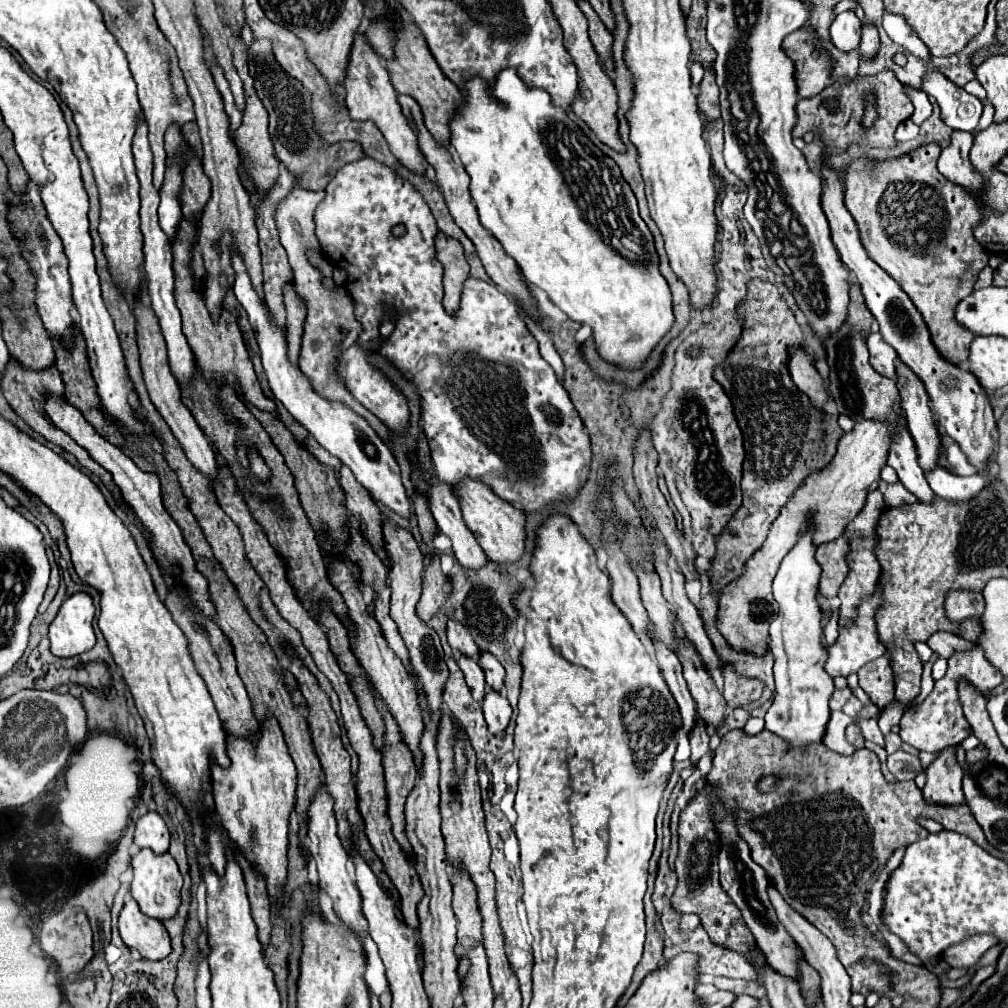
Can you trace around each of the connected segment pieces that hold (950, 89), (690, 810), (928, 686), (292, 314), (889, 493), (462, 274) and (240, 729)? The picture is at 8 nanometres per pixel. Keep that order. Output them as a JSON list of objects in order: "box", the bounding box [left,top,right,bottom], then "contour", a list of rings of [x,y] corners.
[{"box":[923,67,983,131],"contour":[[[931,67],[923,77],[923,85],[925,85],[925,91],[937,99],[941,107],[941,119],[947,127],[957,131],[973,131],[977,127],[983,111],[983,105],[977,97],[949,83],[949,79],[933,71]]]},{"box":[671,791,757,963],"contour":[[[701,791],[687,803],[679,817],[679,855],[675,861],[675,873],[679,877],[679,883],[671,897],[671,905],[681,915],[699,915],[701,925],[705,927],[713,943],[743,953],[745,959],[751,963],[753,959],[749,951],[757,949],[757,943],[749,927],[745,927],[741,911],[737,911],[737,905],[729,899],[729,895],[720,885],[718,855],[719,843],[717,831],[713,831],[713,815],[709,815],[709,799]]]},{"box":[904,653,938,712],"contour":[[[933,653],[931,659],[924,665],[921,679],[921,693],[919,694],[919,697],[917,697],[917,699],[913,701],[912,704],[906,705],[904,712],[907,711],[909,707],[913,707],[913,705],[916,705],[917,703],[925,700],[925,698],[933,690],[935,681],[933,681],[933,678],[931,677],[931,671],[932,671],[932,665],[935,662],[935,659],[937,658],[938,655],[936,653]]]},{"box":[285,287,305,365],"contour":[[[285,287],[285,305],[287,305],[287,343],[289,343],[289,361],[297,365],[299,349],[301,349],[301,335],[303,335],[303,321],[305,321],[305,305],[297,297],[295,287]]]},{"box":[883,483,917,507],"contour":[[[889,483],[883,487],[883,499],[887,507],[899,507],[903,503],[915,503],[917,497],[903,487],[903,483]]]},{"box":[435,231,469,315],"contour":[[[441,231],[435,235],[435,247],[437,247],[437,259],[445,267],[443,307],[445,307],[447,313],[453,315],[459,309],[463,281],[469,277],[469,263],[463,255],[461,243],[457,243],[457,239],[453,239],[453,237],[449,237]]]},{"box":[165,589,259,737],"contour":[[[181,589],[179,591],[169,591],[169,599],[171,599],[171,605],[165,605],[165,607],[173,615],[173,621],[181,627],[181,631],[189,639],[189,649],[191,649],[191,657],[193,657],[195,669],[203,677],[203,681],[205,681],[205,685],[207,685],[207,689],[209,689],[209,693],[211,693],[211,697],[215,701],[219,717],[225,723],[225,729],[231,731],[233,735],[243,735],[243,737],[255,735],[259,723],[257,723],[257,719],[253,715],[253,707],[251,707],[249,695],[245,691],[245,685],[243,685],[241,677],[237,675],[233,649],[227,643],[227,637],[223,635],[223,631],[213,621],[203,619],[201,613],[191,611],[185,605],[187,599],[185,599],[185,595],[181,595]]]}]

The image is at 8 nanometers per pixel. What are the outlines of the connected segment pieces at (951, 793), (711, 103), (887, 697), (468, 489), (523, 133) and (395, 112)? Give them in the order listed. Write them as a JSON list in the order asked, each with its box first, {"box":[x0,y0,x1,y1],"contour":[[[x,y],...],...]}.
[{"box":[923,747,965,805],"contour":[[[947,747],[939,753],[939,759],[933,761],[927,769],[927,783],[923,787],[925,803],[935,805],[961,805],[965,801],[961,789],[961,767],[955,761],[953,747]]]},{"box":[699,71,721,121],"contour":[[[705,71],[705,77],[699,89],[699,111],[705,113],[707,121],[715,121],[721,117],[719,115],[719,87],[711,71]]]},{"box":[857,655,895,709],"contour":[[[887,655],[861,667],[857,675],[859,675],[859,687],[869,695],[873,705],[885,709],[893,701],[895,685],[893,685],[893,671],[889,667]]]},{"box":[457,479,525,565],"contour":[[[463,479],[461,487],[457,487],[457,495],[463,521],[475,535],[477,543],[483,547],[485,555],[495,563],[509,565],[519,561],[525,551],[525,515],[511,503],[497,497],[491,487],[475,479]]]},{"box":[451,69,675,369],"contour":[[[503,69],[497,73],[495,83],[487,83],[481,77],[471,77],[465,81],[465,97],[463,103],[457,107],[455,115],[451,117],[451,147],[457,153],[459,161],[463,163],[465,171],[471,177],[469,183],[469,191],[473,197],[473,203],[477,207],[479,219],[481,223],[497,237],[497,241],[503,245],[505,253],[509,257],[515,259],[515,263],[519,265],[523,277],[529,283],[535,283],[537,287],[541,287],[547,297],[561,309],[567,313],[569,319],[589,325],[593,329],[593,337],[597,343],[597,349],[601,353],[603,359],[627,367],[627,369],[639,369],[649,351],[659,343],[659,339],[669,331],[669,327],[673,325],[675,317],[673,317],[673,307],[671,307],[671,291],[667,281],[661,277],[659,273],[659,257],[653,245],[653,235],[647,229],[645,221],[639,217],[639,209],[637,209],[637,199],[629,187],[629,183],[625,183],[625,179],[621,177],[621,171],[617,167],[617,163],[607,157],[583,131],[581,127],[567,115],[565,109],[559,109],[557,105],[553,105],[551,95],[545,89],[535,89],[535,87],[527,87],[523,83],[523,79],[519,79],[517,69]]]},{"box":[343,31,425,175],"contour":[[[357,31],[357,35],[355,35],[353,55],[349,55],[349,67],[347,67],[347,75],[343,79],[343,87],[345,87],[345,105],[349,109],[349,115],[357,121],[371,119],[385,133],[385,139],[387,139],[393,155],[397,155],[397,159],[407,169],[411,169],[419,175],[425,175],[425,163],[423,163],[425,159],[417,147],[417,137],[413,135],[405,115],[401,113],[401,107],[397,103],[397,93],[389,81],[387,69],[381,65],[379,55],[369,47],[369,41],[363,31]]]}]

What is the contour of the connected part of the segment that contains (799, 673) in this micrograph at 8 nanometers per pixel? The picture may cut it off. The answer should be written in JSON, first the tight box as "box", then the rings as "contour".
{"box":[765,531,833,747],"contour":[[[805,531],[799,539],[799,543],[785,555],[781,561],[781,567],[773,581],[773,595],[779,603],[779,617],[771,623],[771,653],[775,657],[775,701],[771,709],[765,715],[765,729],[771,733],[783,737],[793,747],[805,747],[809,743],[817,743],[825,735],[825,725],[829,721],[829,699],[833,693],[833,679],[825,673],[823,665],[827,661],[827,647],[823,637],[823,623],[821,623],[821,611],[817,605],[817,587],[819,587],[819,575],[821,567],[815,561],[815,549],[811,543],[813,531]]]}

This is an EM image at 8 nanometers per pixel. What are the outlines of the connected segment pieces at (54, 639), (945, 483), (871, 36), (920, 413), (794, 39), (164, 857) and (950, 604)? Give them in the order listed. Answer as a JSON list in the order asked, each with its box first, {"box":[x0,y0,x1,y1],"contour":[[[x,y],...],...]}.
[{"box":[49,593,95,657],"contour":[[[75,593],[61,605],[49,625],[51,653],[55,657],[75,657],[95,645],[93,633],[95,605],[87,593]]]},{"box":[925,467,987,501],"contour":[[[941,467],[929,471],[925,479],[935,495],[943,499],[951,499],[951,501],[969,501],[987,485],[985,475],[975,473],[971,477],[959,477],[959,475],[949,475],[949,471]]]},{"box":[859,23,879,61],"contour":[[[863,23],[863,37],[861,37],[861,45],[859,45],[859,53],[863,59],[871,61],[877,53],[879,53],[879,31],[875,27],[875,23]]]},{"box":[895,363,941,471],"contour":[[[903,363],[895,365],[897,371],[897,389],[901,395],[901,407],[905,411],[907,427],[913,435],[913,441],[917,443],[917,453],[919,453],[919,465],[923,471],[929,471],[937,467],[939,453],[941,453],[941,435],[937,433],[937,425],[929,407],[929,395]]]},{"box":[781,27,831,99],"contour":[[[801,27],[783,39],[781,49],[793,59],[799,97],[809,99],[821,93],[831,83],[831,63],[825,55],[815,57],[813,33]]]},{"box":[131,849,183,921],"contour":[[[139,849],[137,855],[131,859],[133,867],[133,881],[131,881],[131,895],[139,903],[141,911],[149,917],[155,917],[159,921],[169,919],[177,913],[179,903],[181,903],[181,887],[183,887],[183,877],[179,873],[179,867],[175,859],[169,853],[153,853],[149,849]]]},{"box":[945,591,983,623],"contour":[[[951,591],[947,593],[945,609],[947,609],[947,617],[955,623],[961,623],[963,619],[969,617],[979,619],[983,613],[983,595],[971,591]]]}]

